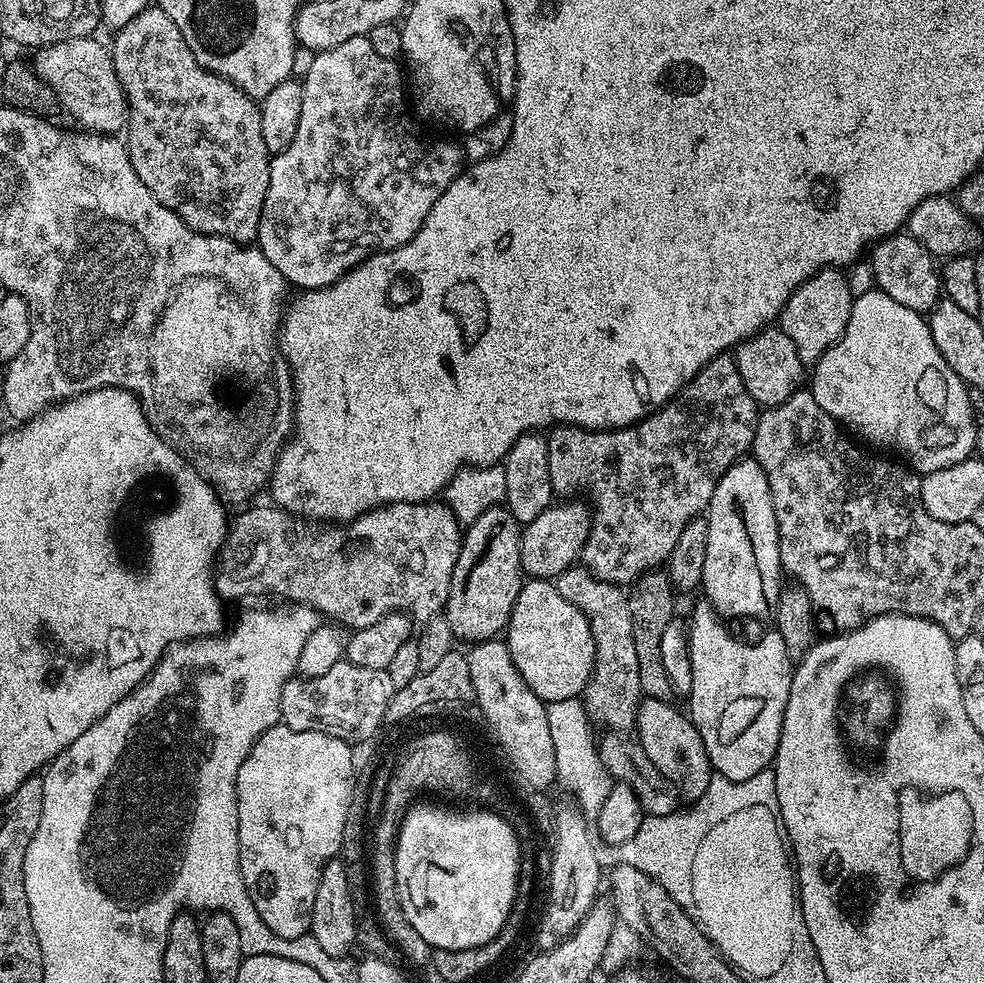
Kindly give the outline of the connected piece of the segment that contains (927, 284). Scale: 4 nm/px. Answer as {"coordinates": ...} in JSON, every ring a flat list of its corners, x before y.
{"coordinates":[[897,234,877,240,870,249,870,261,876,279,875,287,890,294,890,298,906,306,906,310,928,314,940,303,942,289,937,261,926,250,926,246,919,244,912,236]]}

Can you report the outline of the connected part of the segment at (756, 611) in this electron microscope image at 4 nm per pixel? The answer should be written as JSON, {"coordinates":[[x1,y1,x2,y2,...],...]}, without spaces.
{"coordinates":[[755,458,730,466,710,498,706,534,706,567,702,569,702,592,721,617,745,616,748,620,775,617,782,587,780,539,768,476]]}

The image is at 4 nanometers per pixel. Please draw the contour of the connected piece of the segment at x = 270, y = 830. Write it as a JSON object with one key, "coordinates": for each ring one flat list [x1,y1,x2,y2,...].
{"coordinates":[[283,722,266,730,254,742,236,783,240,865,246,890,254,902,254,910,278,934,278,938,309,935,314,910,314,894,318,894,318,878,330,860,340,856,340,847,350,806,353,772,352,744,321,732,290,730]]}

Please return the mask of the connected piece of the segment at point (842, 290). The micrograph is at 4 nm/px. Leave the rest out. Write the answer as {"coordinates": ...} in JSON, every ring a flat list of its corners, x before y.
{"coordinates":[[821,268,784,303,784,308,778,317,778,327,794,342,798,350,798,358,802,358,805,366,815,366,822,354,846,330,846,322,850,322,850,310,854,297,848,285,848,277,839,268]]}

